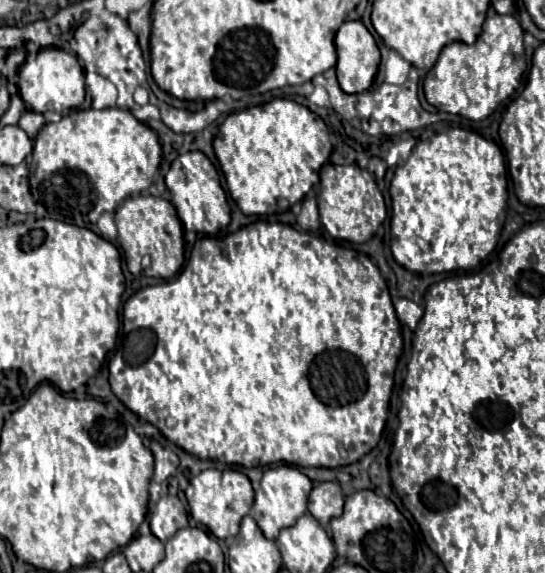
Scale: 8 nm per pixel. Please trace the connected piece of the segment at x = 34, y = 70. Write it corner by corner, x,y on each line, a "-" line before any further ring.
43,48
31,60
27,60
19,70
19,94
23,102
35,112
67,112
77,108
85,100
85,80
83,68
77,58
61,48

